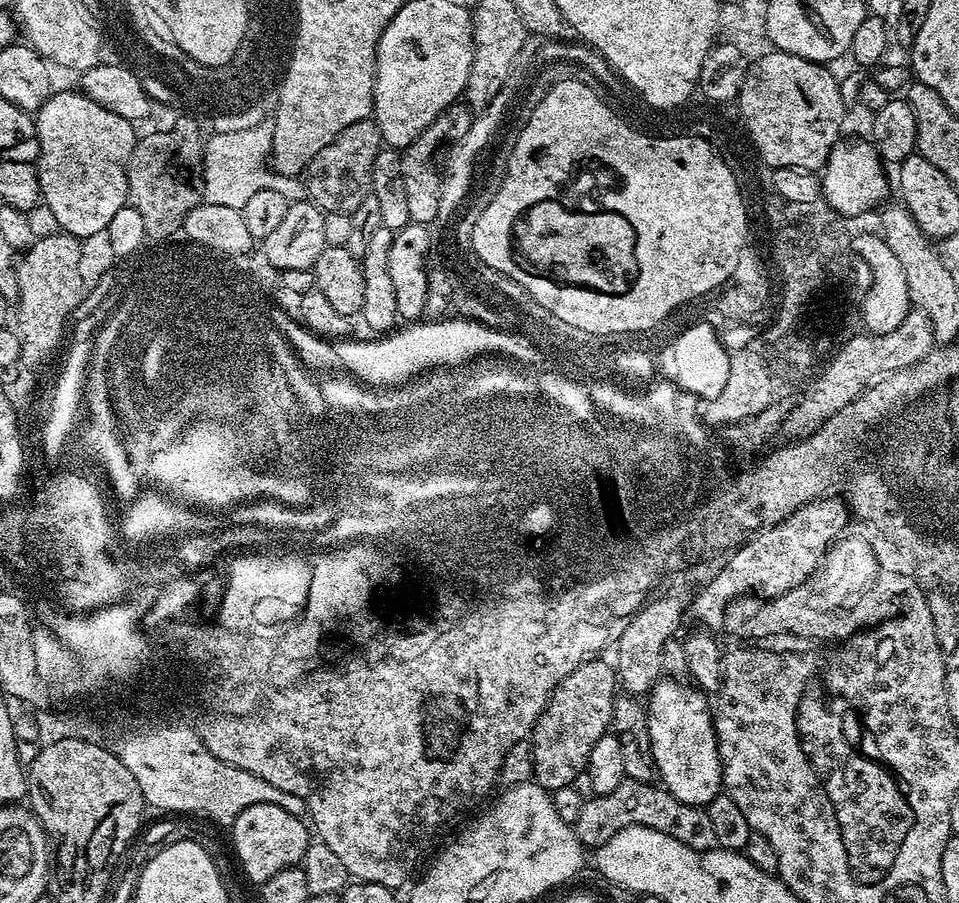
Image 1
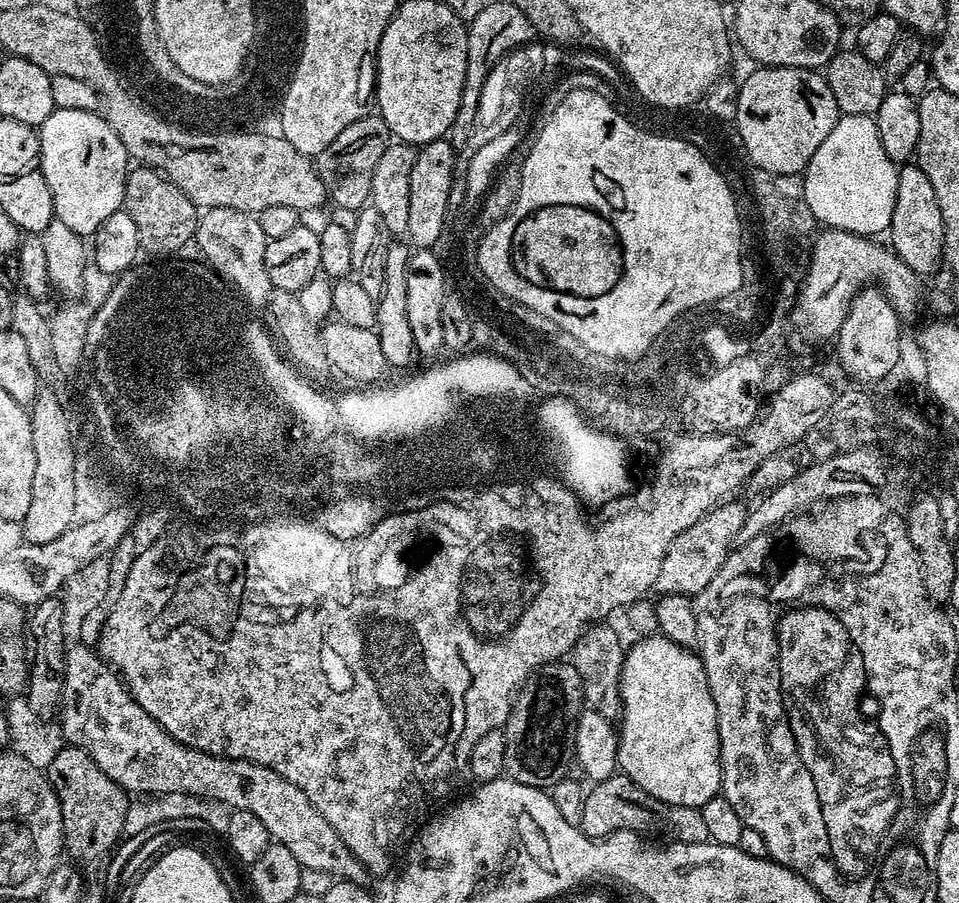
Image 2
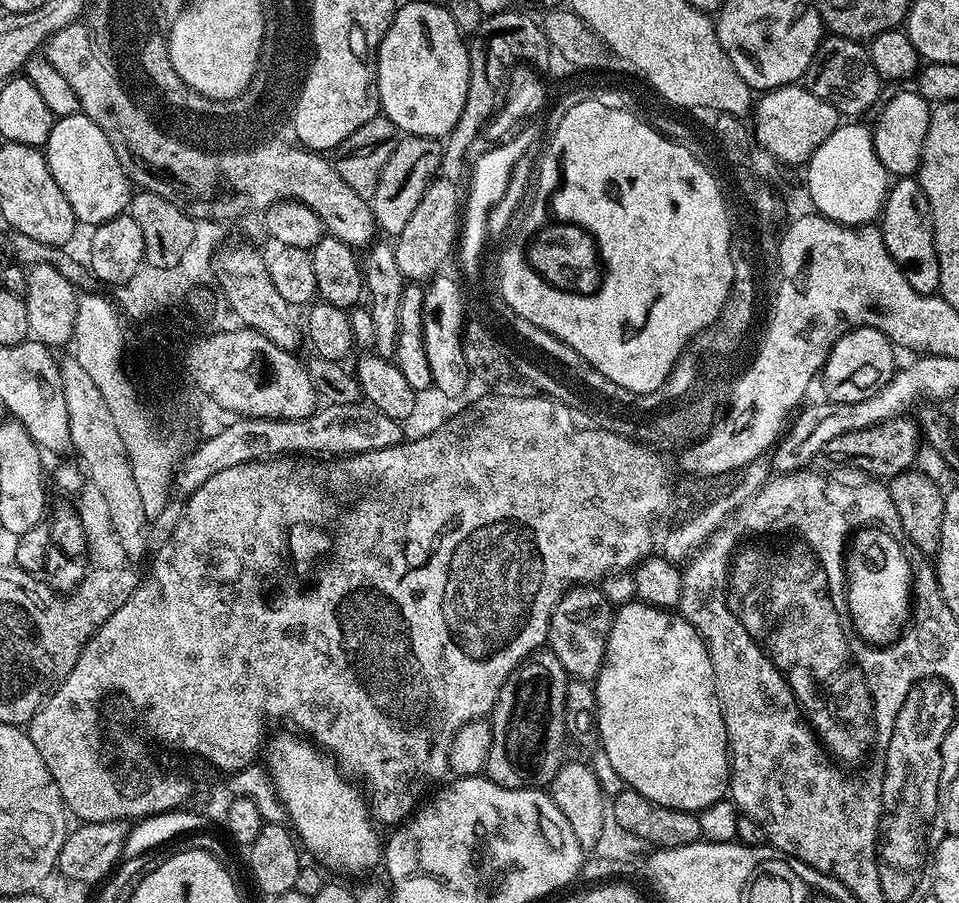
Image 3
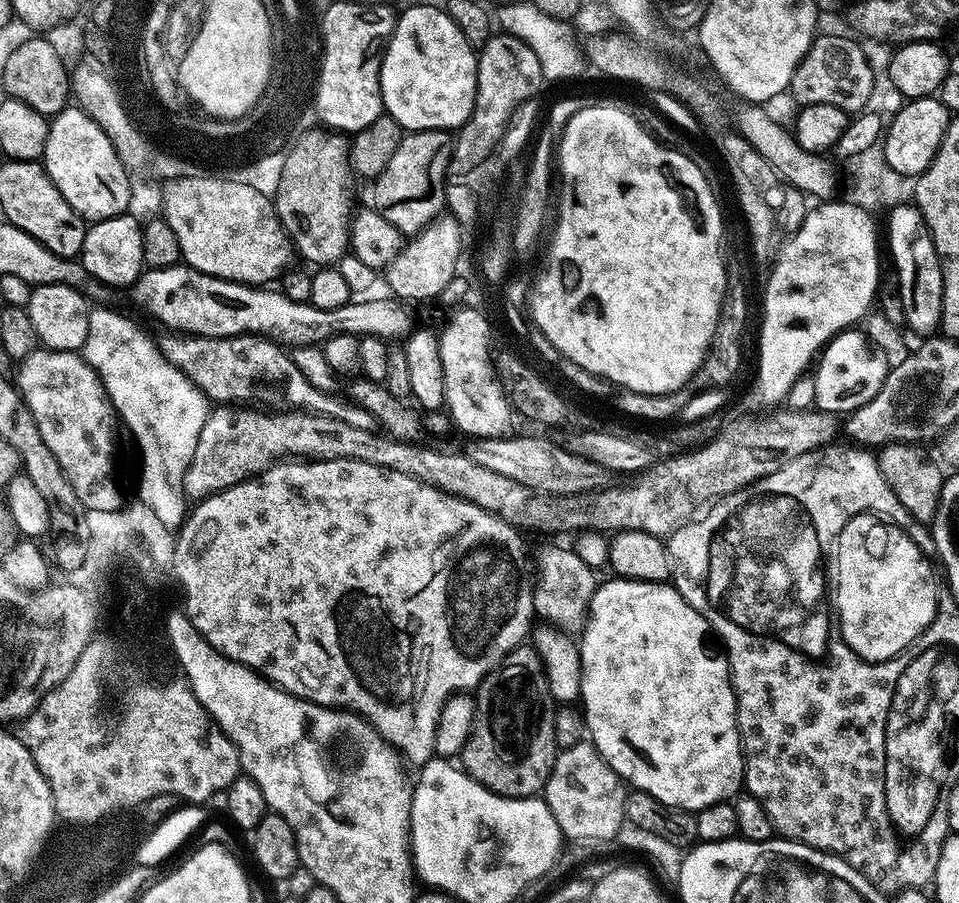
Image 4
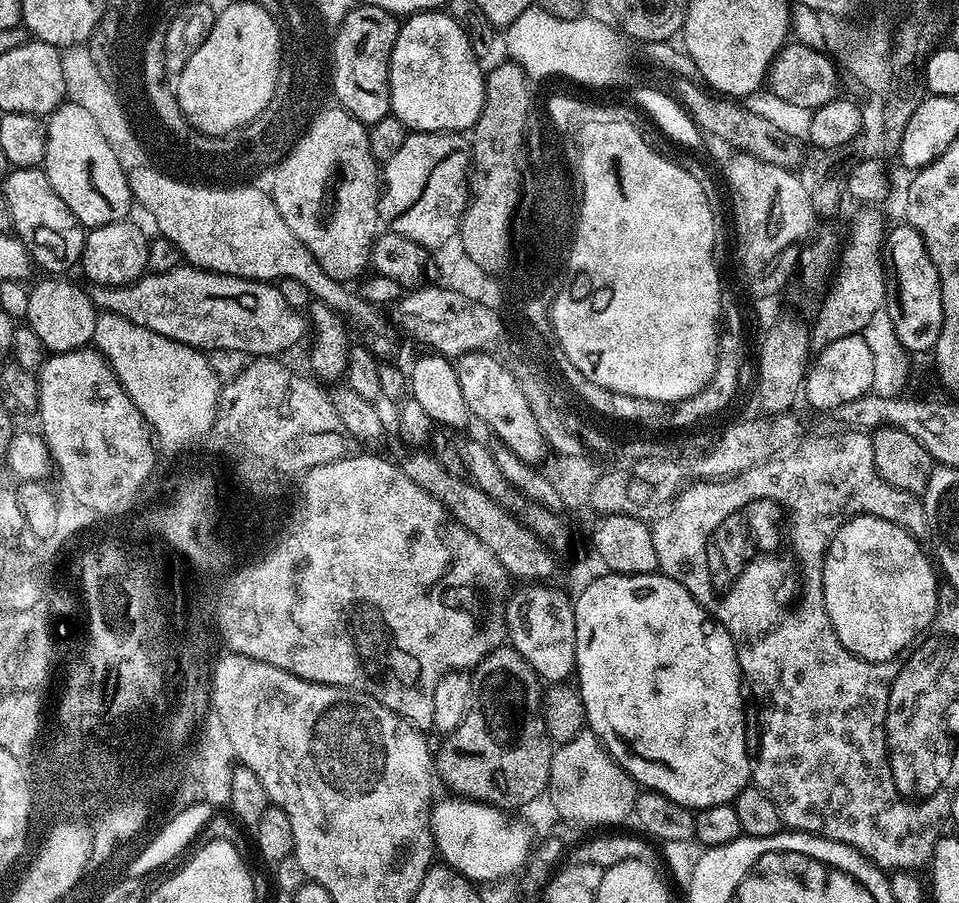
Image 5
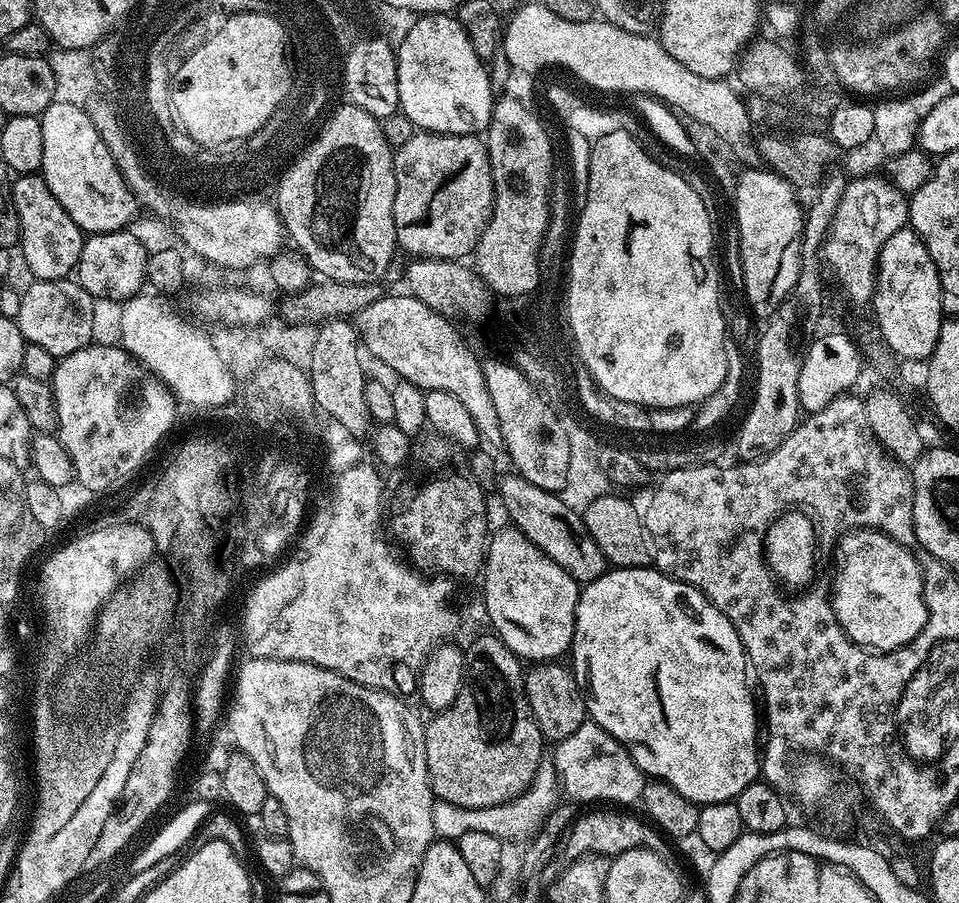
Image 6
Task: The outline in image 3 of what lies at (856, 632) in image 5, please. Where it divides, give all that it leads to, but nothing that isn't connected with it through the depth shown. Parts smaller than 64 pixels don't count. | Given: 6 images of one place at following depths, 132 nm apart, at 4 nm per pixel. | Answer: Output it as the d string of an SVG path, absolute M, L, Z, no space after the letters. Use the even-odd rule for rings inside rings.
M863 529L859 536L864 545L882 553L882 564L876 566L864 560L852 563L846 570L845 605L851 614L856 632L869 644L880 646L897 639L912 612L914 568L891 531Z

